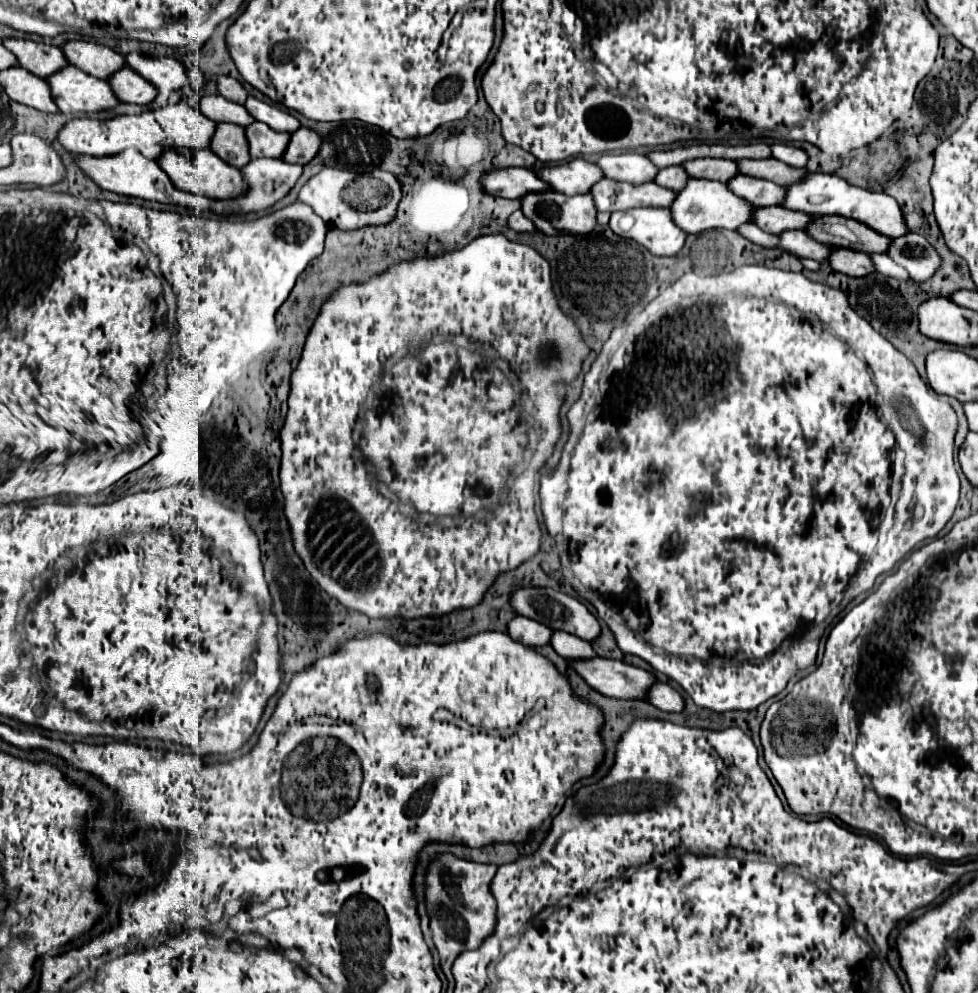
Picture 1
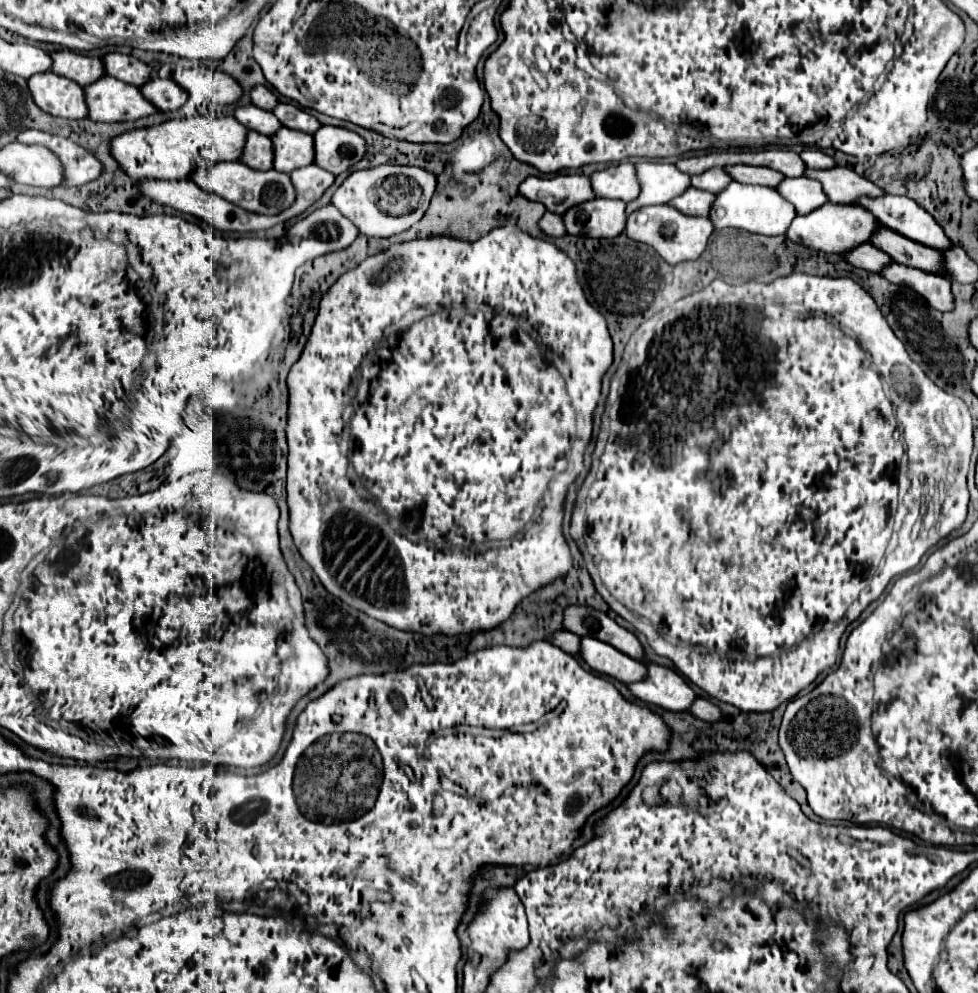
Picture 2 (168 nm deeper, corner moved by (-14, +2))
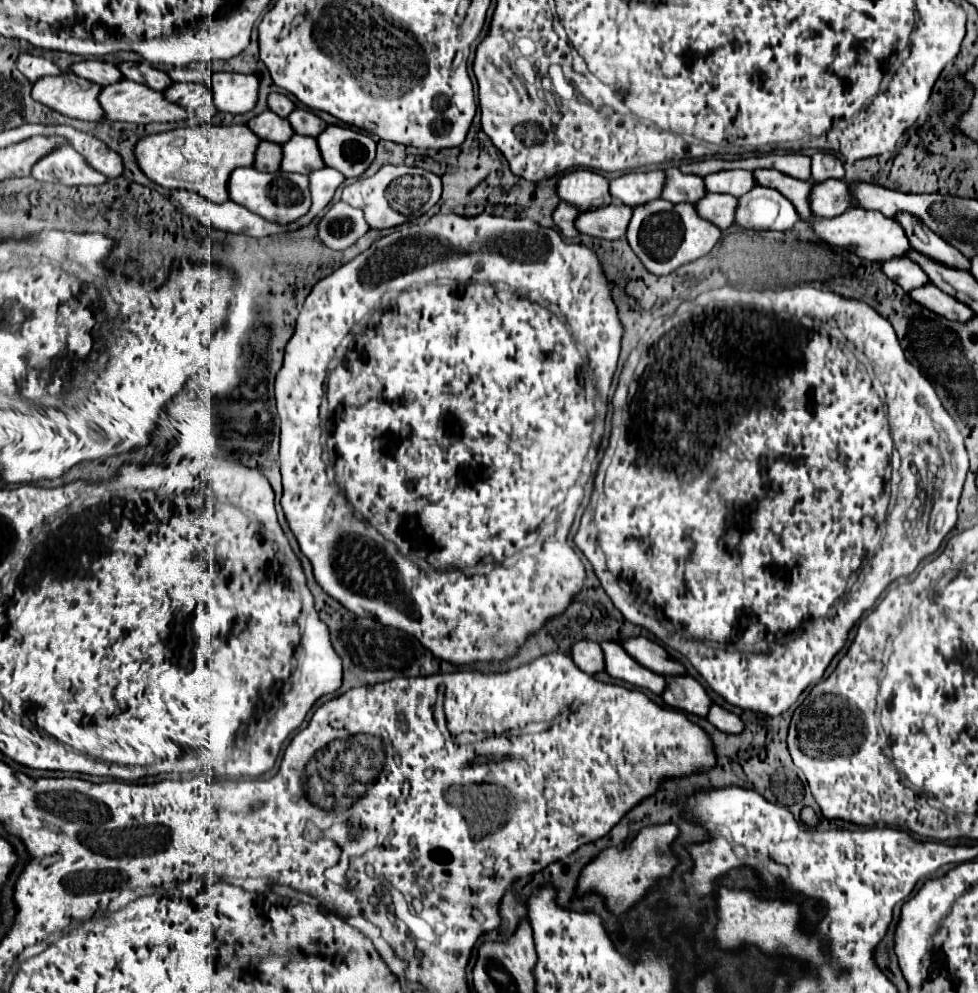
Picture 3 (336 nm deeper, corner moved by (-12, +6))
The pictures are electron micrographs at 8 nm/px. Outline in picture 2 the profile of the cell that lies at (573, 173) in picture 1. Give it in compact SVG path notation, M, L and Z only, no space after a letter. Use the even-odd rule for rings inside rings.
M629 162L597 170L589 178L593 192L599 198L619 198L623 202L631 202L639 196L639 182L635 176L635 168Z

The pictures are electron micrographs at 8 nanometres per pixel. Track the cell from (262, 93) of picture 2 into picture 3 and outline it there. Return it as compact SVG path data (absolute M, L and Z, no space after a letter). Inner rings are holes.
M271 94L267 102L269 102L269 110L273 110L275 114L285 116L285 118L295 110L295 104L283 94Z

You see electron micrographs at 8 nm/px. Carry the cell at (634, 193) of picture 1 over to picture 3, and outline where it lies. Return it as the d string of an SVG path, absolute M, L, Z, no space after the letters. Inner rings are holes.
M707 194L703 200L695 204L701 218L713 222L721 232L733 226L735 210L737 210L737 198L729 194Z

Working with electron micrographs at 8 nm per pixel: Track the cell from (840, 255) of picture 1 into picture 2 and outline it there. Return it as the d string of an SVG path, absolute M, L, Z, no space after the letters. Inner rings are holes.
M889 262L879 274L893 284L901 284L901 286L915 290L917 294L927 298L933 308L937 308L941 312L947 312L947 310L953 308L951 282L945 280L943 276L939 278L935 274L927 274L923 270L903 266L903 264L897 264L897 262Z

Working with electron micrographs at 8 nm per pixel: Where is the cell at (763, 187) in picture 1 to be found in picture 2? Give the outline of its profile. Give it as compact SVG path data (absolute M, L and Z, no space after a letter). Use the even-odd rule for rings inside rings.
M805 176L783 178L783 182L779 182L779 186L777 186L777 192L795 206L797 214L809 214L811 210L815 210L827 202L827 196L823 194L819 182L809 180Z

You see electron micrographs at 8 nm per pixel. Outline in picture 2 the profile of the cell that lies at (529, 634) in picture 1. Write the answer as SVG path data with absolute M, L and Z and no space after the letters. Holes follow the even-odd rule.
M559 630L555 634L549 634L547 640L555 642L555 646L559 646L561 650L565 650L569 654L577 654L579 652L579 636L577 634L571 634L567 630Z

